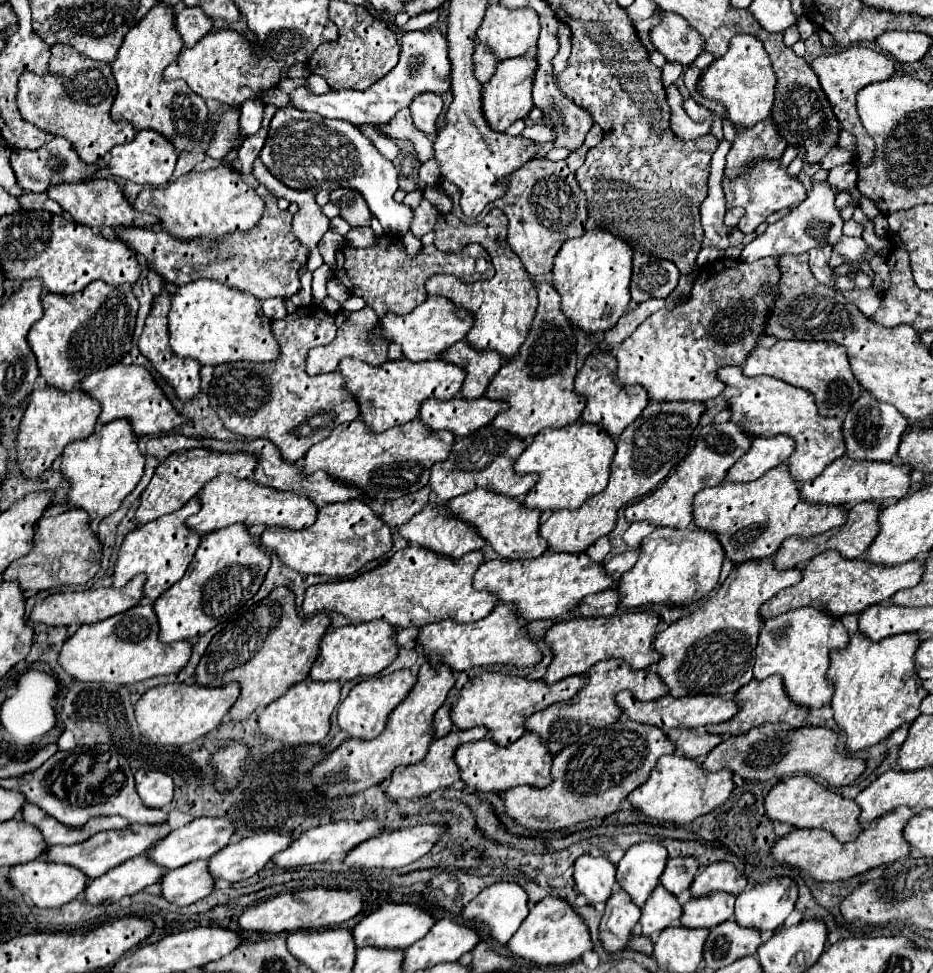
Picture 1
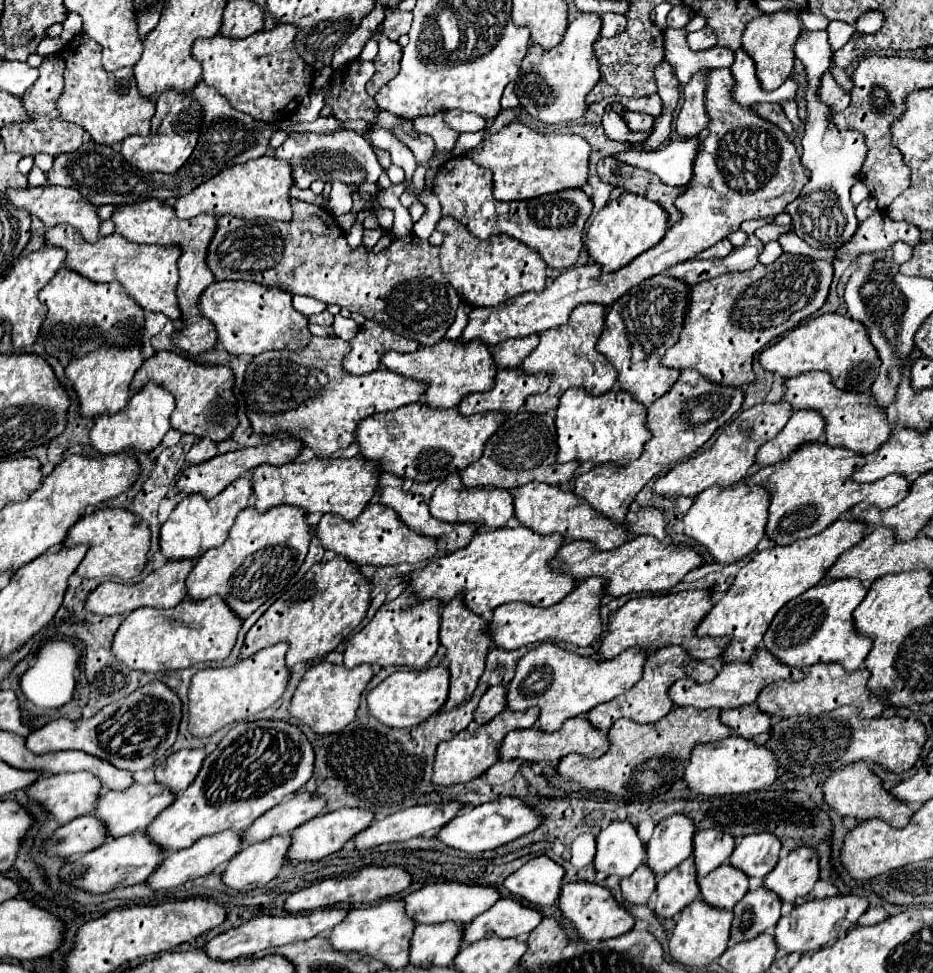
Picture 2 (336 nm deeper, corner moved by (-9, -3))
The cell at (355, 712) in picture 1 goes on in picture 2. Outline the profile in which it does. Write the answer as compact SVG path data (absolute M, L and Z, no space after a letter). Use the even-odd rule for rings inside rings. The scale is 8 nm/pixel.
M438 665L432 669L406 669L396 671L376 685L366 701L368 713L388 727L412 727L426 721L430 715L438 713L448 697L448 667Z

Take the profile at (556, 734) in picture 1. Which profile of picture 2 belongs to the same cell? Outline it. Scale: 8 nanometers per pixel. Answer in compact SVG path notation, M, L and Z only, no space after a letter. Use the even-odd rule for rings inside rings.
M664 647L664 649L658 649L654 653L650 653L646 657L646 663L644 663L644 675L642 679L624 695L620 697L614 697L610 699L608 703L602 703L602 705L596 705L592 711L588 711L584 717L592 723L592 727L596 729L602 729L604 733L622 717L626 719L632 719L636 723L656 723L658 719L662 719L664 715L670 713L672 709L672 701L668 699L668 689L678 681L678 679L684 679L684 677L690 677L694 679L696 683L708 683L716 677L716 669L702 663L702 661L692 661L688 657L688 653L684 653L684 649L680 647Z

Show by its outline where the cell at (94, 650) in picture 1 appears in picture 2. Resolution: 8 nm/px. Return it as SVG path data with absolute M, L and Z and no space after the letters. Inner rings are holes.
M210 597L206 601L190 601L182 599L172 609L136 609L132 611L122 625L118 627L112 639L112 655L124 663L128 669L158 673L158 671L174 671L188 669L196 663L208 661L224 661L240 631L242 621L220 601L220 597Z

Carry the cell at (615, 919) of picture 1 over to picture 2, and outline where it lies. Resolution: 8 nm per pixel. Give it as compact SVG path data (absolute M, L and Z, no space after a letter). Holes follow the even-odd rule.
M640 865L636 873L620 881L620 887L622 887L624 899L630 905L648 905L656 887L656 875L646 865Z

